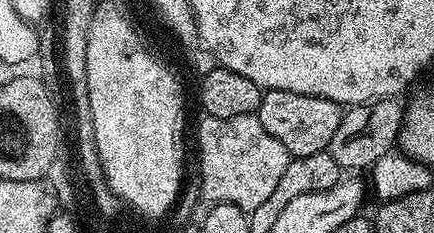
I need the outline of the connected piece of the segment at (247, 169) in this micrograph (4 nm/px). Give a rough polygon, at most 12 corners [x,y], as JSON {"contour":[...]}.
{"contour":[[256,114],[202,117],[200,197],[259,208],[291,155]]}

